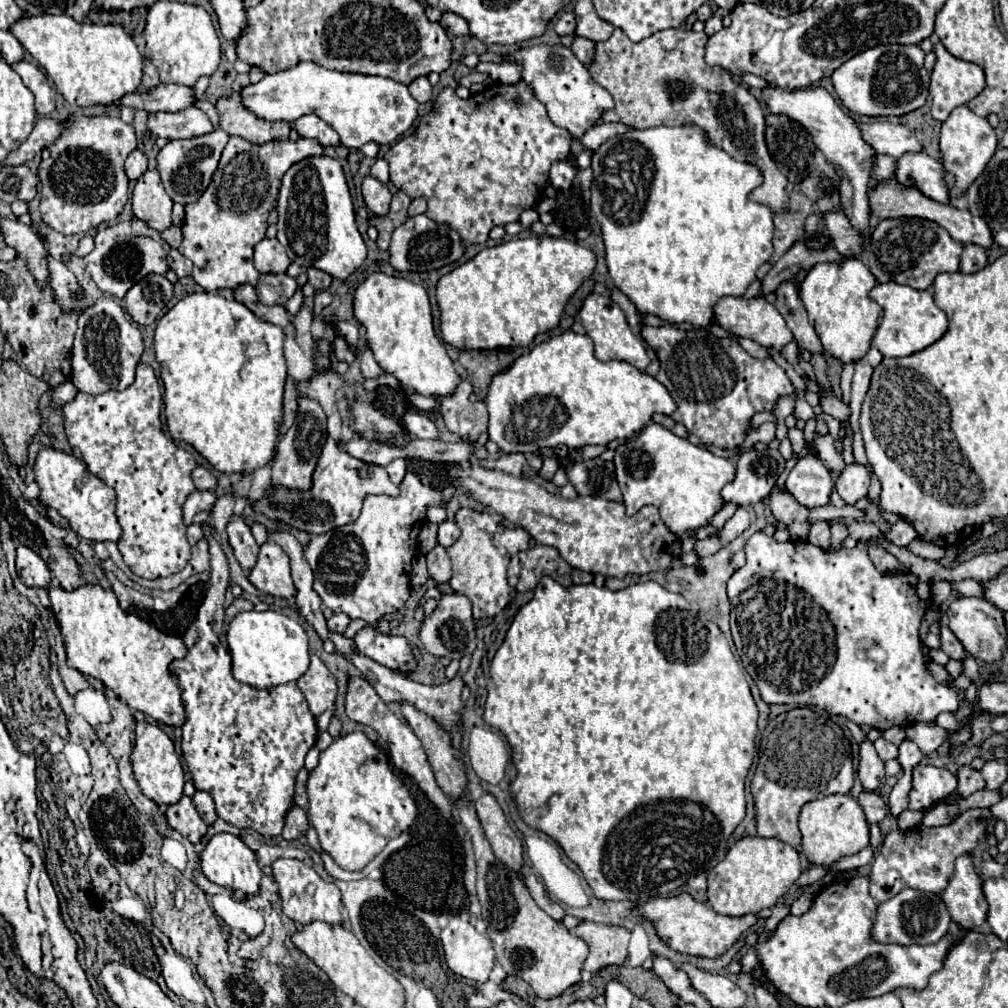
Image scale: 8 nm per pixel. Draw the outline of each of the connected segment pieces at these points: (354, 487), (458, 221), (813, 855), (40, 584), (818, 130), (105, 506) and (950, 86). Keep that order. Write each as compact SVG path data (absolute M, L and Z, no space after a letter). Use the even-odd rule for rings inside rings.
M327 440L317 460L317 468L313 472L313 488L309 492L291 492L287 488L269 488L267 498L255 504L255 512L263 512L267 518L285 522L287 526L295 526L297 530L311 534L325 534L337 526L353 524L359 518L363 508L363 500L369 494L385 494L399 496L399 486L395 486L385 472L385 468L361 462L349 456L339 448L335 440Z
M525 82L517 84L493 84L491 90L475 94L467 100L455 96L453 88L443 92L433 102L431 110L419 120L415 132L393 144L385 160L389 164L391 182L411 198L425 198L429 208L427 216L439 224L455 228L463 242L487 242L493 226L505 226L517 222L519 214L531 208L537 200L537 188L549 178L549 168L555 160L565 160L569 154L571 134L559 128L547 116L543 104L533 96ZM525 156L531 156L531 164L525 164Z
M833 794L821 800L807 802L801 808L799 830L803 834L803 852L807 860L815 866L831 866L843 856L857 854L869 844L869 824L863 816L859 802L849 794Z
M17 548L17 574L29 588L47 588L51 584L51 572L45 562L31 548Z
M765 86L761 90L761 98L763 98L763 104L767 106L769 112L785 114L787 118L799 122L805 130L809 130L809 134L813 136L813 144L825 154L825 158L833 166L839 166L847 174L847 178L853 186L853 194L855 194L853 208L851 208L853 226L859 232L869 232L869 224L871 224L869 214L871 212L869 212L867 184L869 184L869 168L873 164L873 158L871 158L873 150L861 138L857 122L837 106L833 96L823 86L809 86L809 88L797 88L797 90L783 90L779 86Z
M43 448L35 462L35 480L41 486L41 500L55 508L81 538L91 542L121 540L123 530L115 516L115 490L95 478L79 458L67 452Z
M941 42L935 44L935 54L937 54L937 64L935 64L935 70L931 72L931 86L929 86L929 94L933 98L931 114L933 114L935 120L945 122L949 118L949 114L957 106L967 104L979 92L983 92L983 88L985 88L985 72L977 64L965 62L961 58L955 58L953 54L949 54Z

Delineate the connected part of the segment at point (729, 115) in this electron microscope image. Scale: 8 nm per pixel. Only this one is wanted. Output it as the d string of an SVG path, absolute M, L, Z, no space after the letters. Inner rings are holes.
M619 28L611 34L609 40L595 44L595 54L591 64L587 66L591 78L609 90L609 94L615 100L615 108L607 110L601 114L599 124L605 122L621 122L633 130L643 130L643 128L653 128L659 124L697 124L703 128L711 142L719 148L723 148L729 156L737 160L747 160L753 162L761 168L765 180L759 188L751 192L751 200L759 204L767 204L773 212L781 212L787 208L787 178L779 172L777 164L773 162L767 144L765 144L765 110L761 104L749 94L749 90L733 80L733 76L719 66L709 66L703 56L705 56L705 46L707 46L709 36L705 32L695 32L695 30L683 30L683 28L669 28L663 32L657 32L641 42L631 42Z

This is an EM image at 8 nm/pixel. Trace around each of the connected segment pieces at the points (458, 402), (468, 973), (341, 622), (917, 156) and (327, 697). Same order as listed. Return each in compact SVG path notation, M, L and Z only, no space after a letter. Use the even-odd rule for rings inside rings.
M463 380L459 384L459 388L455 390L455 394L451 394L451 396L447 396L447 398L441 400L439 412L441 412L441 416L445 420L445 426L447 426L449 432L461 436L463 440L475 442L479 438L479 434L487 432L487 406L485 406L485 402L479 402L479 400L477 402L471 402L469 400L471 392L473 392L473 388L471 388L469 380Z
M453 916L445 930L441 930L441 944L445 950L447 966L469 980L487 982L495 964L493 944L487 936L479 934L461 916Z
M335 614L331 620L327 620L327 628L331 632L345 632L347 624L349 624L349 618L345 614Z
M905 152L901 158L897 158L893 178L899 184L913 182L913 186L919 188L919 192L923 192L927 198L935 202L949 202L947 190L953 178L943 174L941 162L929 158L925 152Z
M311 652L311 666L297 680L297 686L307 698L309 710L313 712L313 716L319 716L325 710L333 708L335 696L337 696L337 680L327 670L323 660L315 660L315 652Z

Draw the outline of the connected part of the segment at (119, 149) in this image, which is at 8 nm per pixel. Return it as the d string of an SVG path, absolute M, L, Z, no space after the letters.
M81 116L67 118L59 140L49 146L49 160L39 166L41 180L41 218L63 234L85 234L101 222L115 220L127 202L125 158L137 148L135 130L121 118Z

